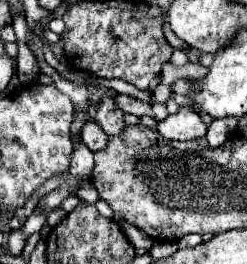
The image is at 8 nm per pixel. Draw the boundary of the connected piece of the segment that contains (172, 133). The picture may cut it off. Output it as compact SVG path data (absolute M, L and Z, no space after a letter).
M181 107L175 115L169 115L165 121L157 125L157 131L167 139L177 141L189 141L189 139L201 139L207 133L207 125L201 121L201 117L187 107Z

